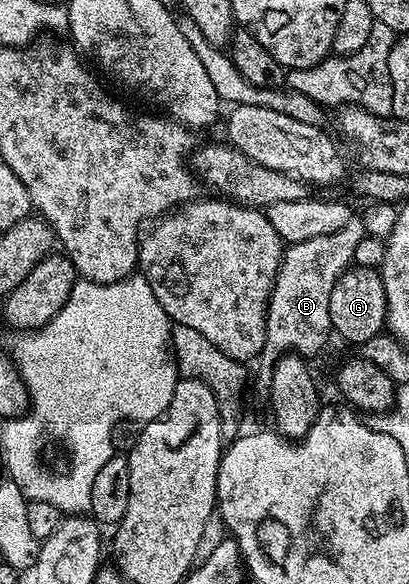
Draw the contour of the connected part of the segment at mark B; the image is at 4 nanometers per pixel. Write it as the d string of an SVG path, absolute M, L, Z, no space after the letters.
M353 217L338 229L338 233L330 233L326 237L310 237L310 241L289 243L283 248L280 258L280 268L277 270L276 279L273 281L272 295L268 300L268 319L266 321L265 345L258 356L260 368L254 371L256 391L260 397L267 396L272 381L274 365L284 355L303 355L313 357L328 343L328 338L333 338L332 322L330 321L330 293L334 293L334 285L342 273L353 266L354 248L358 241L365 237L363 218Z

